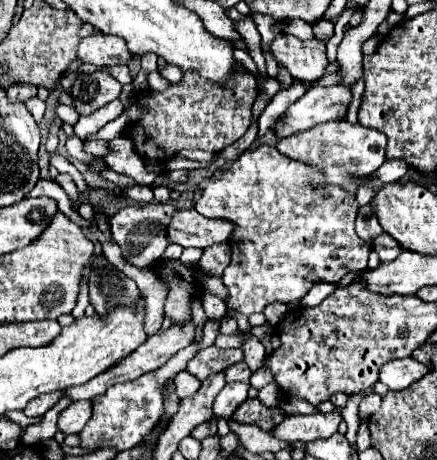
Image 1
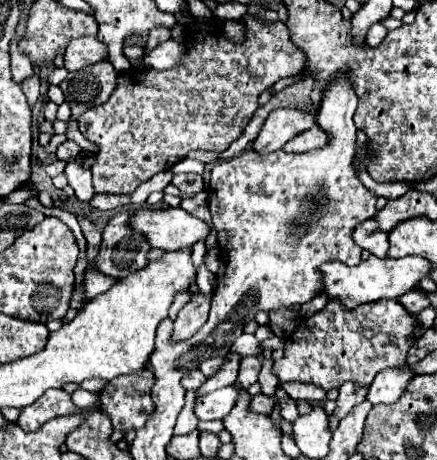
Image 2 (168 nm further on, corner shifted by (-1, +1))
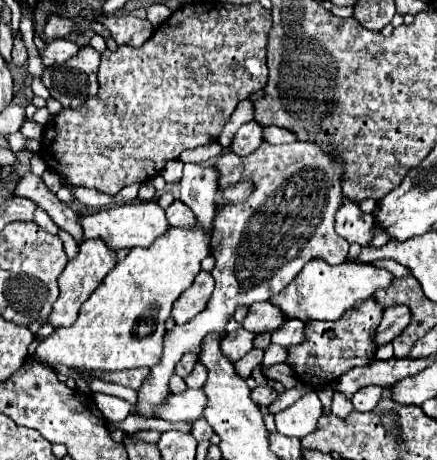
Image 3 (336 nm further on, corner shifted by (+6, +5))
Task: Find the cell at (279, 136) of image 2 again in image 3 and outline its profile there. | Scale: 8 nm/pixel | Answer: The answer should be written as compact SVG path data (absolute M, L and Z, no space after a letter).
M250 121L238 129L230 149L238 155L250 155L252 151L256 151L260 147L262 141L264 141L264 127L256 121Z

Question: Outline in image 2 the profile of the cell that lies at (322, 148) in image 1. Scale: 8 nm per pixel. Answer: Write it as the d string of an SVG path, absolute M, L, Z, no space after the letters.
M315 125L315 127L311 127L311 129L307 129L307 131L295 135L293 139L289 139L289 141L285 143L283 151L287 151L287 153L311 151L311 149L315 149L315 147L323 147L325 139L327 139L325 131L323 131L319 125Z

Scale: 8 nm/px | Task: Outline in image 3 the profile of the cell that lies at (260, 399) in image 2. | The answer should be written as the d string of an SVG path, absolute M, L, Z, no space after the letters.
M266 385L266 387L256 387L256 389L252 389L250 397L252 397L254 403L258 403L258 405L266 405L266 407L268 407L268 405L278 397L278 393L276 393L270 385Z

